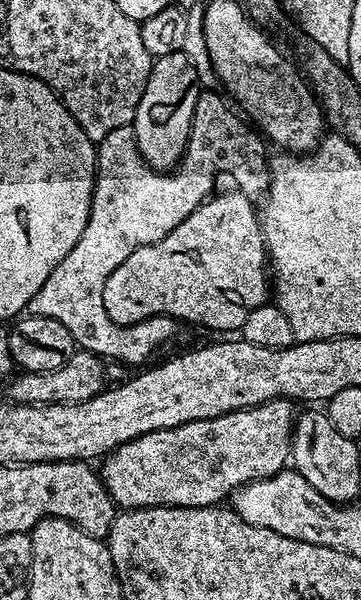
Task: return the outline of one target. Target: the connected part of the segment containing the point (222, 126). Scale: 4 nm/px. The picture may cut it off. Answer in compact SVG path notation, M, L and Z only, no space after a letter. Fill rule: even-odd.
M201 92L194 103L188 145L178 168L172 172L157 171L146 163L136 146L136 132L131 125L114 127L114 131L100 140L96 145L92 210L88 213L86 227L70 255L50 271L50 279L46 279L38 295L34 295L31 312L58 319L70 335L74 335L81 350L97 353L105 359L114 357L135 367L143 366L151 353L158 352L175 335L178 321L174 317L151 317L133 325L119 325L106 311L104 288L109 275L135 249L158 243L158 239L174 231L182 219L213 196L220 173L225 173L236 184L233 186L247 197L260 199L267 194L269 154L264 154L261 134L233 109L218 94Z

